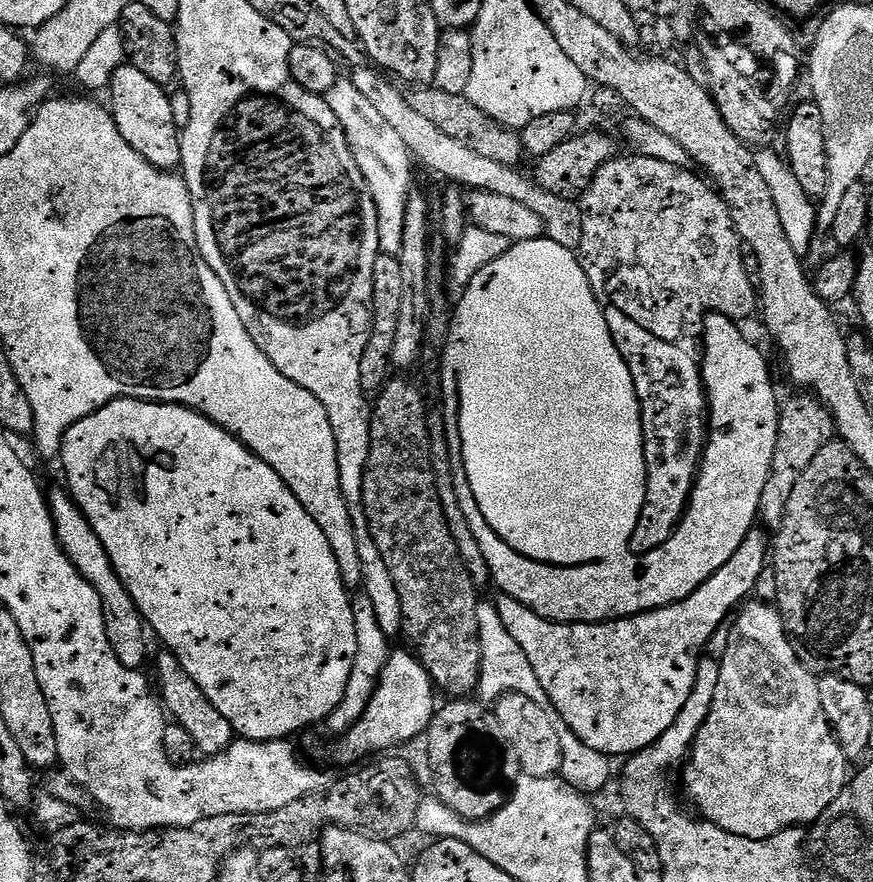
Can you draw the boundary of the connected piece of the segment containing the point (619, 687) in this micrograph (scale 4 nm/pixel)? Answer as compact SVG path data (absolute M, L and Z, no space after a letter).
M748 532L746 538L742 538L742 546L730 554L730 562L726 562L722 570L706 578L706 582L685 600L655 608L653 612L639 612L637 616L609 618L603 622L557 622L539 616L513 596L497 595L494 603L506 630L510 630L514 642L522 646L530 666L534 666L534 674L538 674L538 682L542 682L542 690L546 690L555 715L567 728L574 730L586 746L610 758L627 758L662 738L662 734L670 730L674 718L682 714L682 705L690 698L690 690L694 690L698 662L705 655L710 634L722 626L722 618L732 616L755 593L762 570L769 567L770 536L764 532Z

